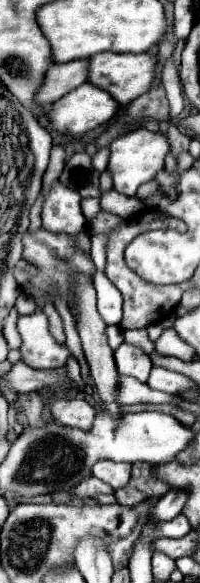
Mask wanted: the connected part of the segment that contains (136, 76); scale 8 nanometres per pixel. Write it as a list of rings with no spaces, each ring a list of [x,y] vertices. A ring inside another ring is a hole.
[[[101,52],[89,58],[87,62],[87,82],[93,86],[109,92],[119,104],[127,106],[137,96],[145,94],[151,86],[151,80],[155,76],[155,64],[157,60],[149,54],[115,54],[115,52]]]

